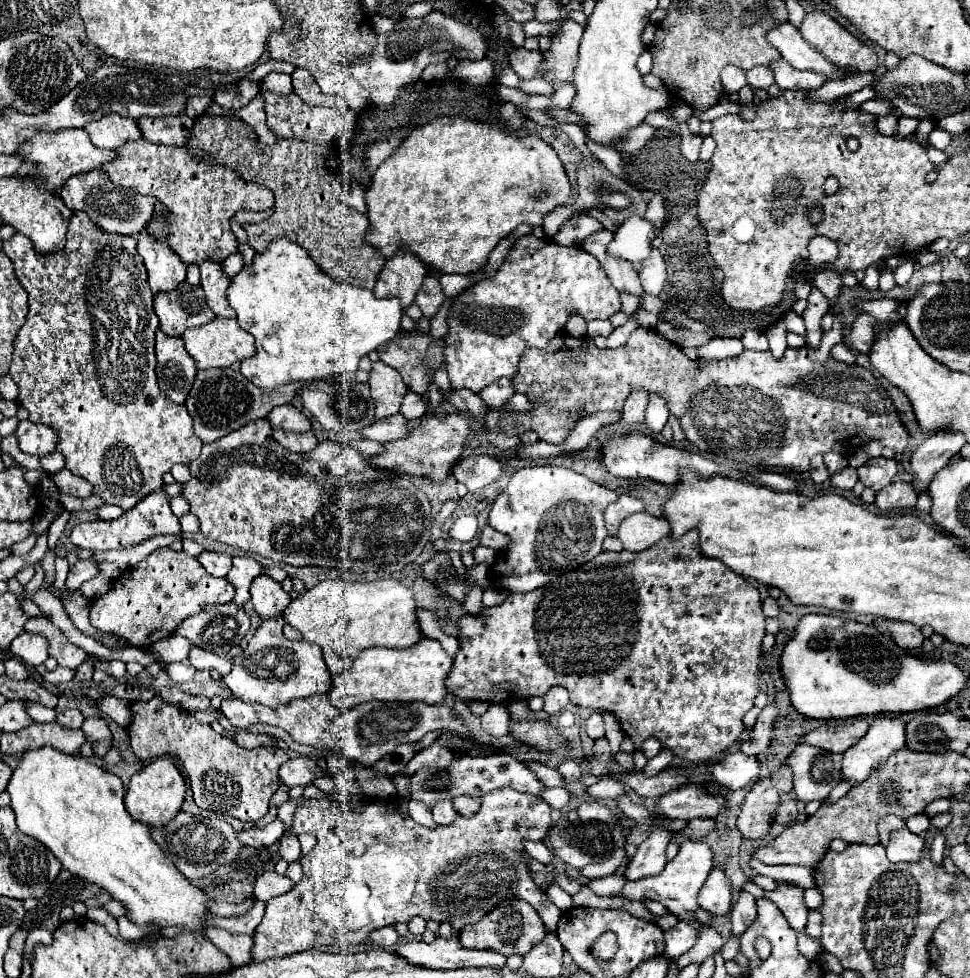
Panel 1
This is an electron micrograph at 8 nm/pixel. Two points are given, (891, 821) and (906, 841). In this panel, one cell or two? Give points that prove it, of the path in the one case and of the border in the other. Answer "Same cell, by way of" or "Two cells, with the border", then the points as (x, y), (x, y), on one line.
Two cells, with the border (885, 847), (888, 847), (889, 839), (891, 839), (891, 833), (893, 831), (901, 830), (905, 827)

